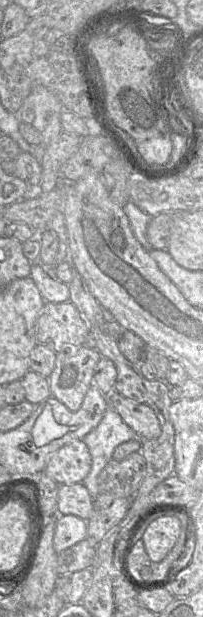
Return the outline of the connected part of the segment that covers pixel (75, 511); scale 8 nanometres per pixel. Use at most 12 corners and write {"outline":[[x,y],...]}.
{"outline":[[83,483],[60,485],[57,514],[92,516],[94,498]]}

